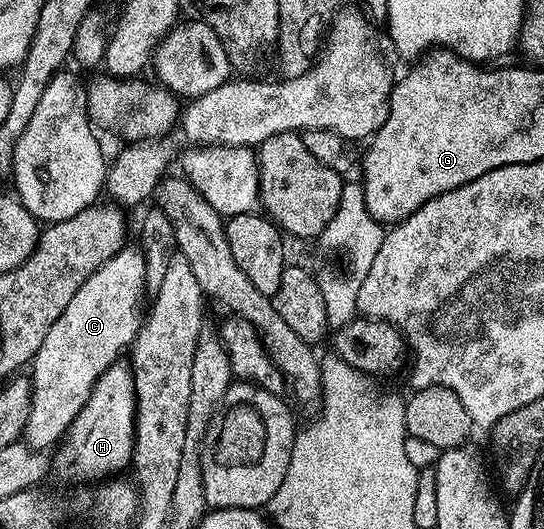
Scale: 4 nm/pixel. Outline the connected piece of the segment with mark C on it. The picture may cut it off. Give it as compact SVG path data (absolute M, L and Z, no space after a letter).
M126 247L118 251L111 259L107 259L107 263L103 263L103 267L99 267L92 275L83 283L83 287L79 287L79 291L75 291L75 299L71 299L71 303L67 303L67 308L63 311L63 315L59 315L59 319L55 319L55 323L51 323L51 331L47 331L47 339L43 339L43 347L39 347L39 351L34 355L31 362L31 384L33 394L31 395L31 411L27 415L27 423L23 432L24 444L30 449L38 451L48 450L48 445L56 446L58 442L64 438L69 432L71 423L75 419L75 415L79 415L79 411L87 403L87 399L91 395L91 391L95 387L95 383L104 375L113 365L118 364L121 352L123 354L132 346L133 341L137 337L143 324L143 311L141 313L141 304L145 301L147 290L145 287L145 255L140 248Z

